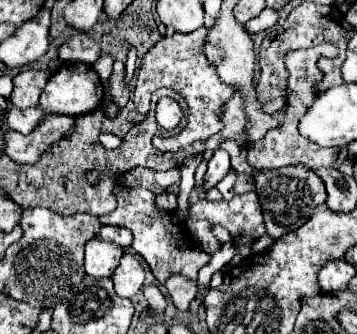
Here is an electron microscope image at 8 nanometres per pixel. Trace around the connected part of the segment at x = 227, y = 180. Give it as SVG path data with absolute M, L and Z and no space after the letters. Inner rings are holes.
M229 171L215 187L223 193L225 199L231 199L235 193L233 193L233 183L235 183L235 177L237 177L237 171Z

